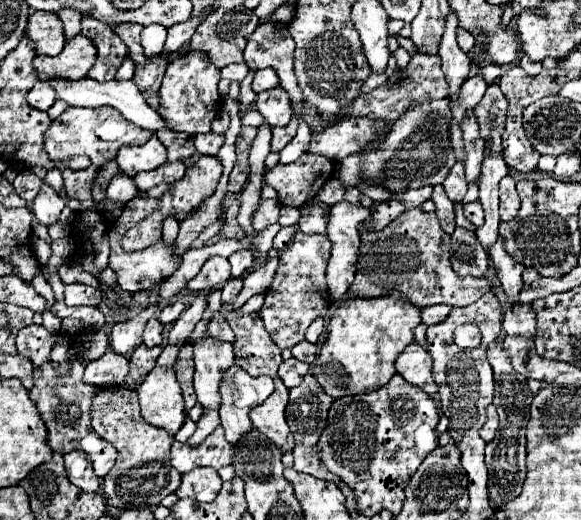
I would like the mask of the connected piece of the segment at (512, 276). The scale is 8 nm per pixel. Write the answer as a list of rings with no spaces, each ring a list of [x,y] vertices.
[[[502,239],[496,241],[494,249],[490,249],[488,253],[492,257],[492,265],[498,271],[498,279],[500,279],[500,285],[502,285],[508,301],[512,305],[518,305],[518,295],[522,291],[522,271],[524,271],[524,265],[512,261],[512,257],[506,255]]]

